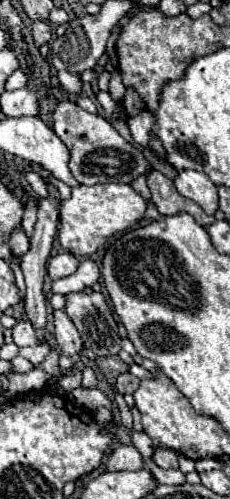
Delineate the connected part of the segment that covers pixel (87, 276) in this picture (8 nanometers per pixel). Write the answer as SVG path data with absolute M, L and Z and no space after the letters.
M85 259L85 261L81 261L77 273L53 281L51 291L67 295L67 293L75 293L75 291L85 291L97 281L99 281L99 267L95 265L95 261Z

